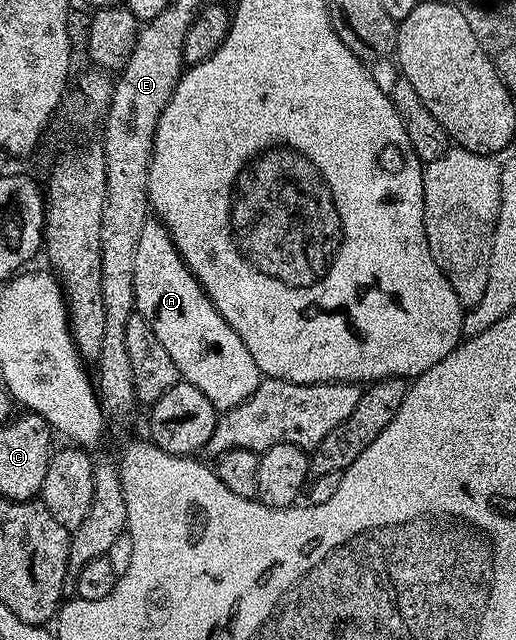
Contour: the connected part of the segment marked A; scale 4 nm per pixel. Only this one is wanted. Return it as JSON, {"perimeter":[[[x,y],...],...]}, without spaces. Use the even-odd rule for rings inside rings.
{"perimeter":[[[160,221],[145,222],[143,233],[139,233],[139,245],[135,253],[135,301],[137,302],[136,314],[144,317],[151,325],[151,329],[155,329],[155,337],[159,337],[163,349],[171,353],[171,361],[175,361],[182,380],[202,391],[213,402],[218,412],[231,410],[235,405],[247,401],[251,393],[255,393],[263,376],[255,365],[247,345],[239,337],[239,333],[235,333],[235,329],[227,325],[219,309],[215,309],[208,293],[201,288],[201,282],[193,276],[193,271],[177,252],[173,236]]]}

